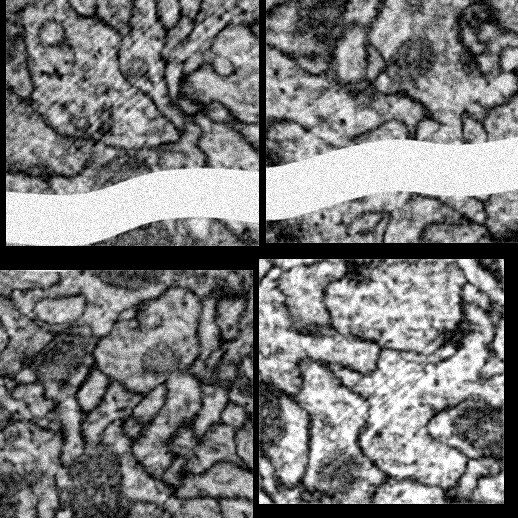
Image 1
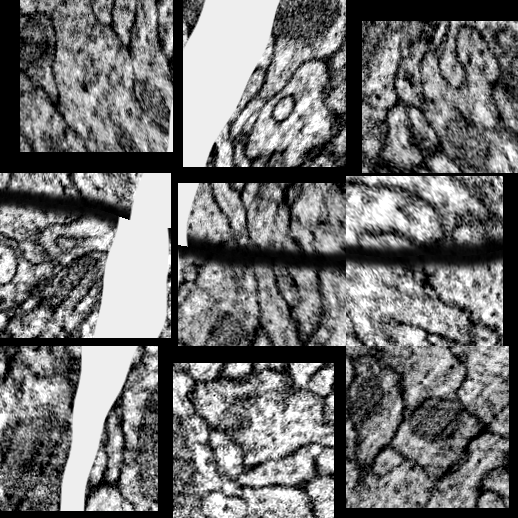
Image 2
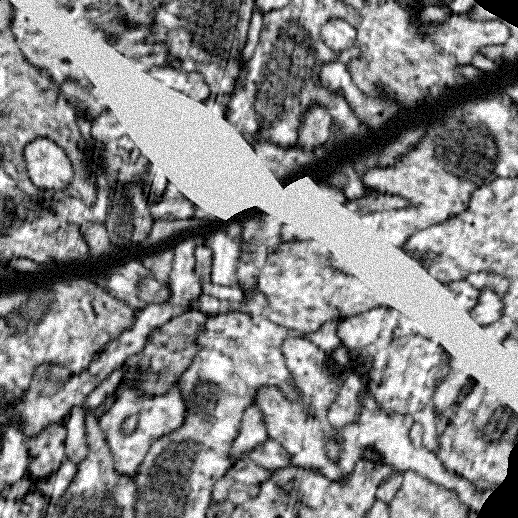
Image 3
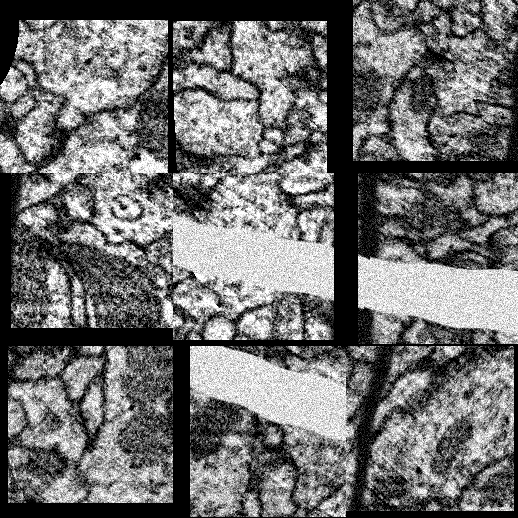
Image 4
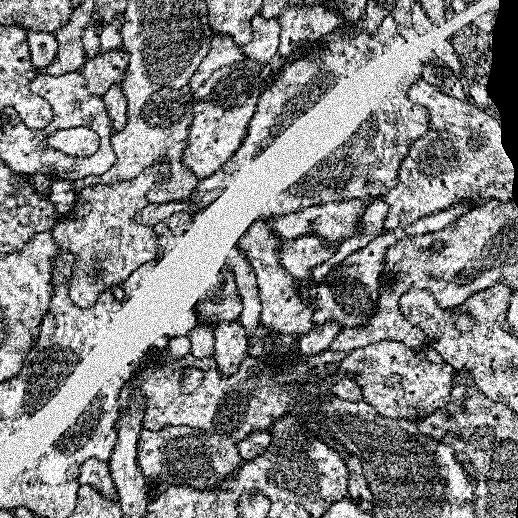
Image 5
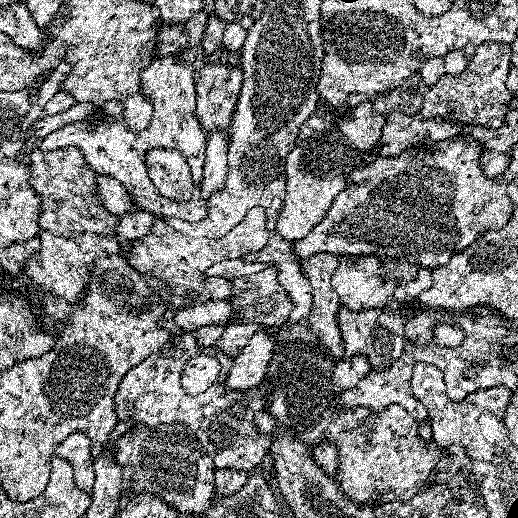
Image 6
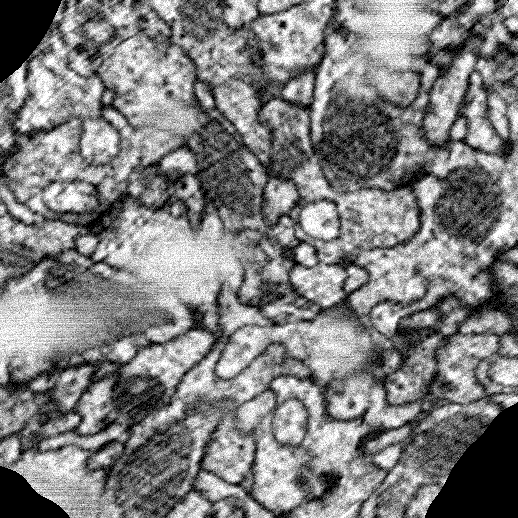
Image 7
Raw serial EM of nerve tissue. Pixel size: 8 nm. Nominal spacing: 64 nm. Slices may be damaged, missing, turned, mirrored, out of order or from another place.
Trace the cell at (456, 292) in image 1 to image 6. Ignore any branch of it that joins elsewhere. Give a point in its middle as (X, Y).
(62, 181)

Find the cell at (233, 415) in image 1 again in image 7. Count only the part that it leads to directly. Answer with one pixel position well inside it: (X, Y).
(153, 81)

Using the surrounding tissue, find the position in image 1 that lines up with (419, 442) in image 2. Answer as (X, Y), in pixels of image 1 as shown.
(326, 496)

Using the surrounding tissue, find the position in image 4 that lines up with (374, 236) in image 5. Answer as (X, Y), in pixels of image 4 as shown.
(473, 223)

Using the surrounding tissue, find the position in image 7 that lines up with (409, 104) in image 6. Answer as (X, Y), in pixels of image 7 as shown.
(41, 425)

